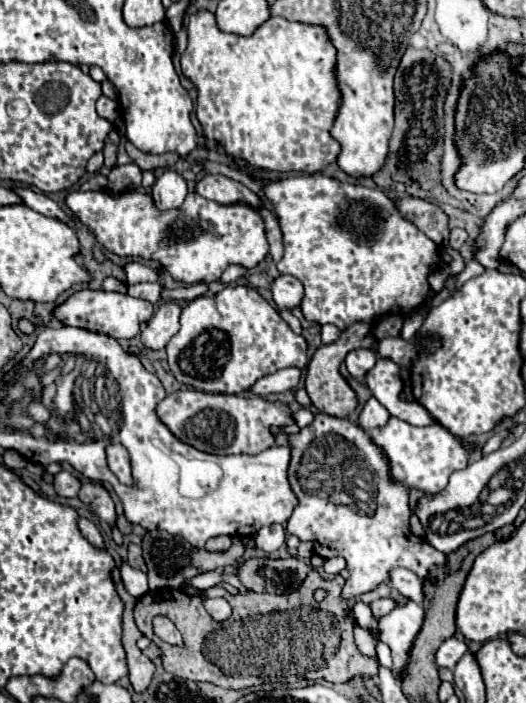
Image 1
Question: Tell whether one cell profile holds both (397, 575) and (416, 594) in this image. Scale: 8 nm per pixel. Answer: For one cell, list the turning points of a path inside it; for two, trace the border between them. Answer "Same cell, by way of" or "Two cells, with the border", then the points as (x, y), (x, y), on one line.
Same cell, by way of (399, 584)

